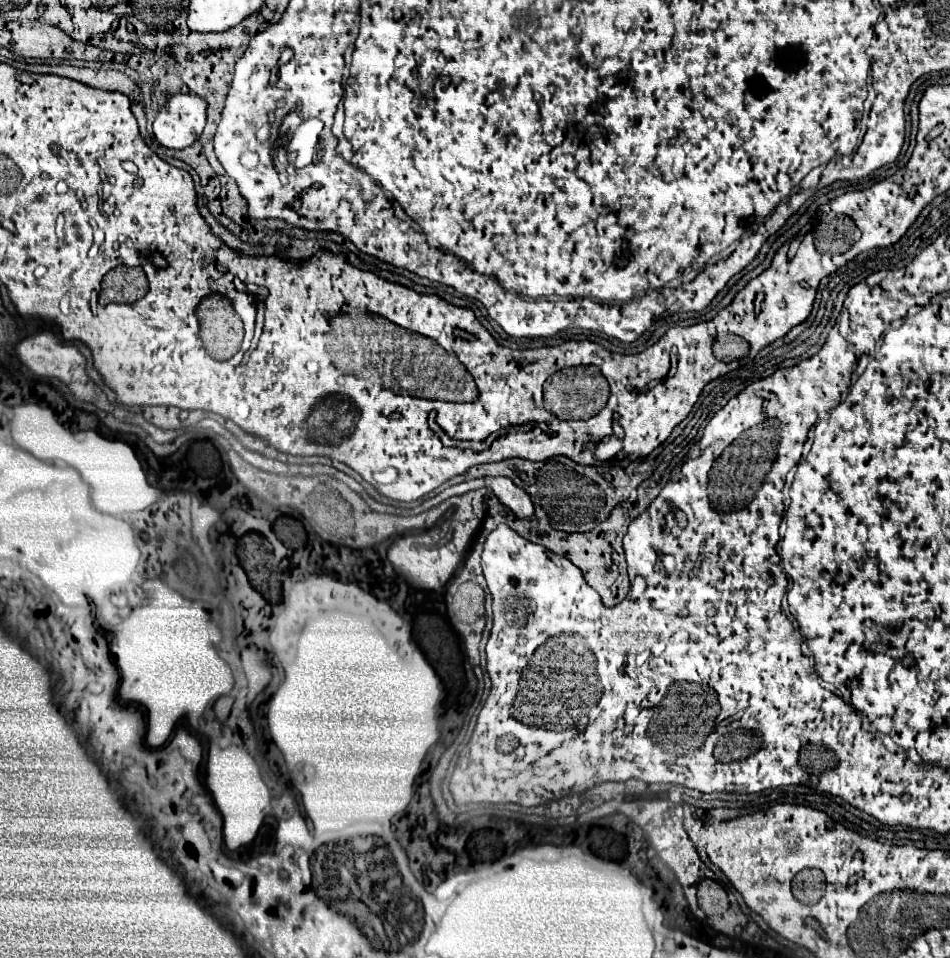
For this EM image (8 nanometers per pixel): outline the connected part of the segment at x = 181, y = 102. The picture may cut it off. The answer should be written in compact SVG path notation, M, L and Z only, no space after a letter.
M189 93L173 95L157 113L153 121L155 139L171 149L185 149L195 143L205 127L207 103Z

